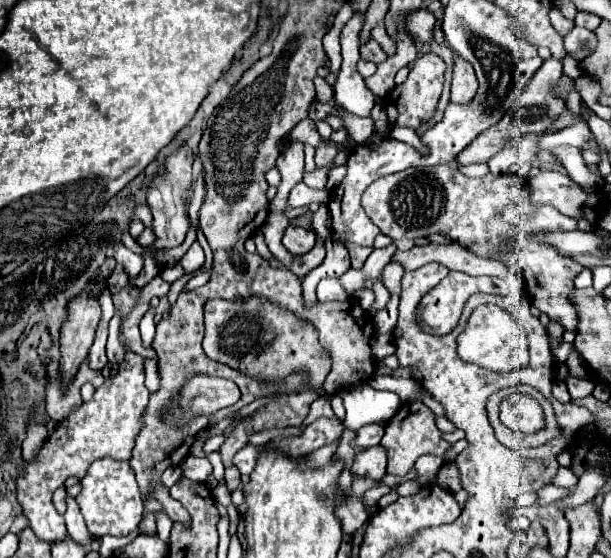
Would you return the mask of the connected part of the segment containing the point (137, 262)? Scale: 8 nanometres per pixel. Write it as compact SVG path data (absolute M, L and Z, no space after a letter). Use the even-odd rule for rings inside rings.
M115 244L115 260L125 268L125 274L129 276L129 280L141 272L143 258L139 254L127 250L123 244Z

